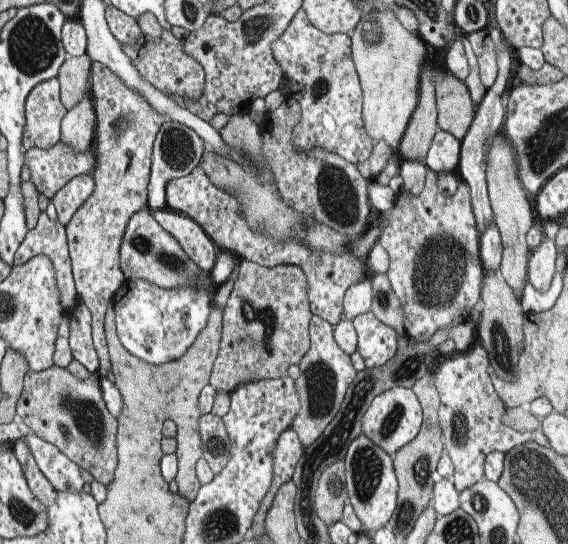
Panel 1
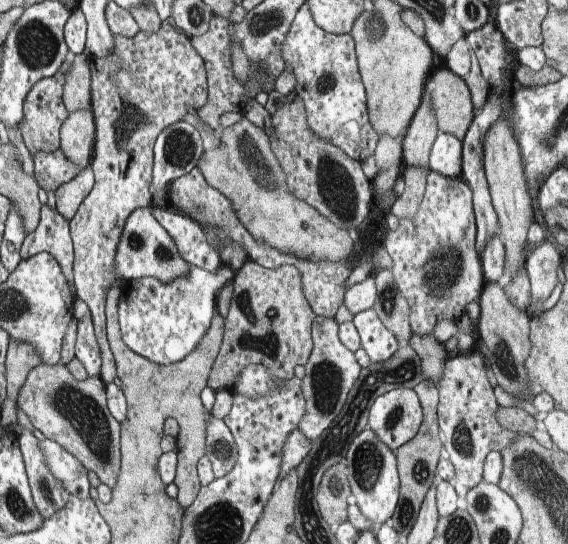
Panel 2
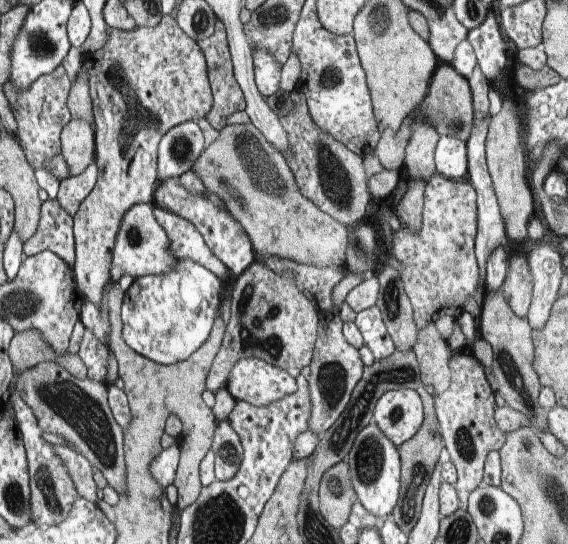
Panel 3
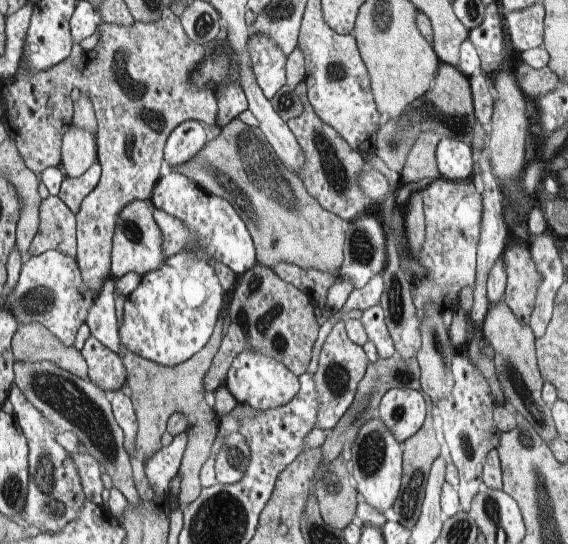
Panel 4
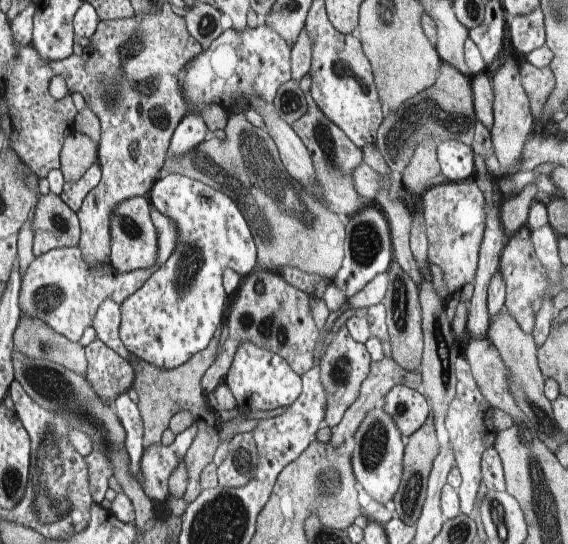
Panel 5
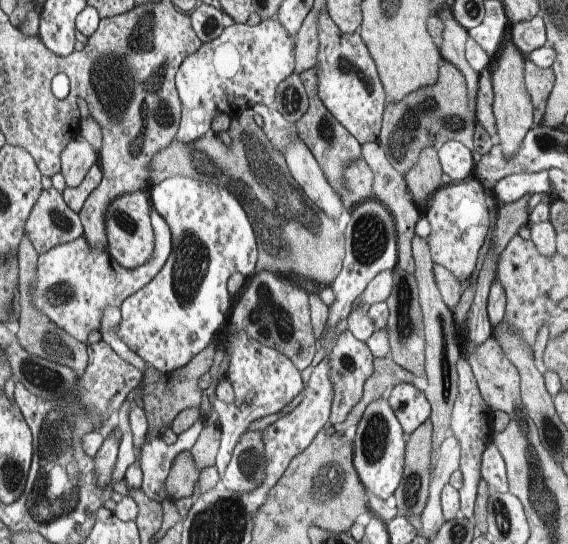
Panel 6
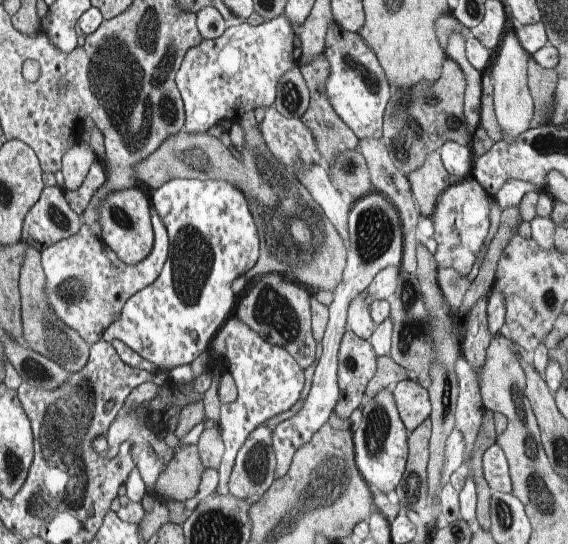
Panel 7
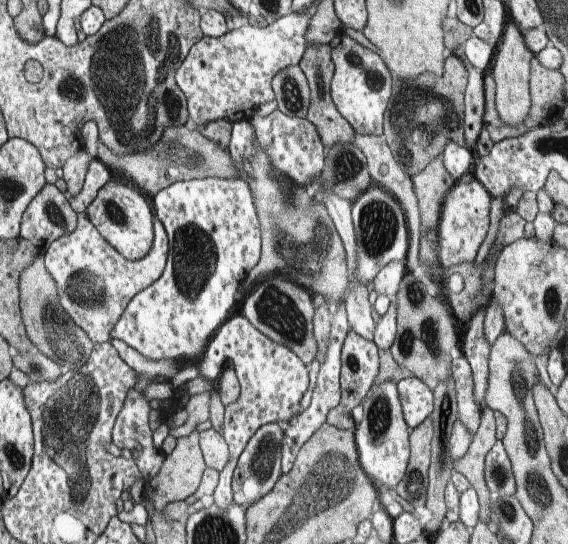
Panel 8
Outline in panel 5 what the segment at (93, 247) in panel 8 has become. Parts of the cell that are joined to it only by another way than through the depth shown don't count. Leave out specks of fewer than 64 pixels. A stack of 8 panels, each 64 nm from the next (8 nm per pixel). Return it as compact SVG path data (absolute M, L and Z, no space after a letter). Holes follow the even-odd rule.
M158 209L154 211L153 220L158 232L158 262L150 268L132 272L121 273L115 271L111 263L104 263L103 268L93 269L88 267L83 257L83 251L78 244L71 247L49 250L36 257L31 266L27 268L25 275L21 277L21 289L19 292L19 305L22 315L40 317L48 326L57 333L64 335L68 340L78 343L84 331L92 327L98 308L106 299L113 300L119 305L130 298L147 282L148 279L167 262L178 246L178 225Z

